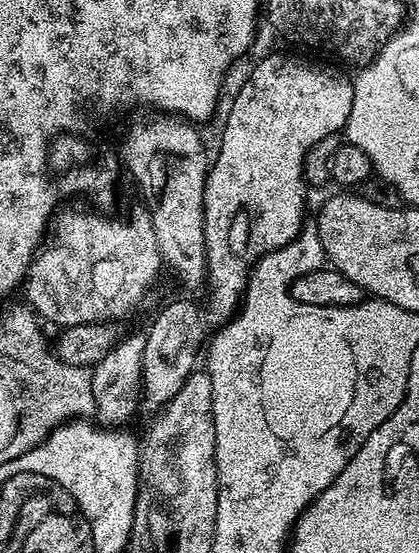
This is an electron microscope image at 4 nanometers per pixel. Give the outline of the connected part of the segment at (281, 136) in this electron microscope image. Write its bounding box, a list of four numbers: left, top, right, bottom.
[142,54,354,408]

